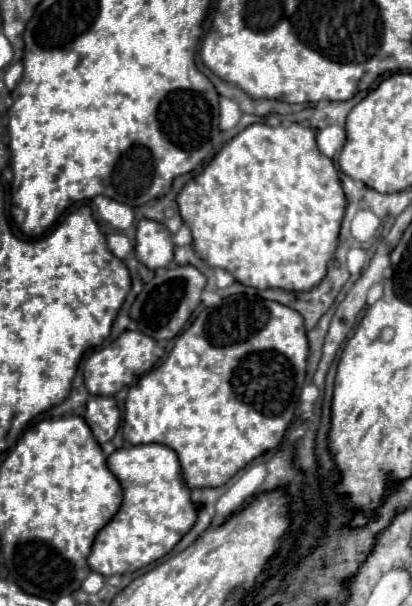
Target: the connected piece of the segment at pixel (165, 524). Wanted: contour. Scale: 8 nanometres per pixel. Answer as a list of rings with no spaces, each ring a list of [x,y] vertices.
[[[164,444],[120,448],[108,456],[106,464],[118,478],[124,500],[112,520],[96,534],[88,564],[94,572],[112,576],[130,568],[144,568],[166,556],[194,526],[196,508],[190,500],[190,488],[182,478],[178,456]]]

